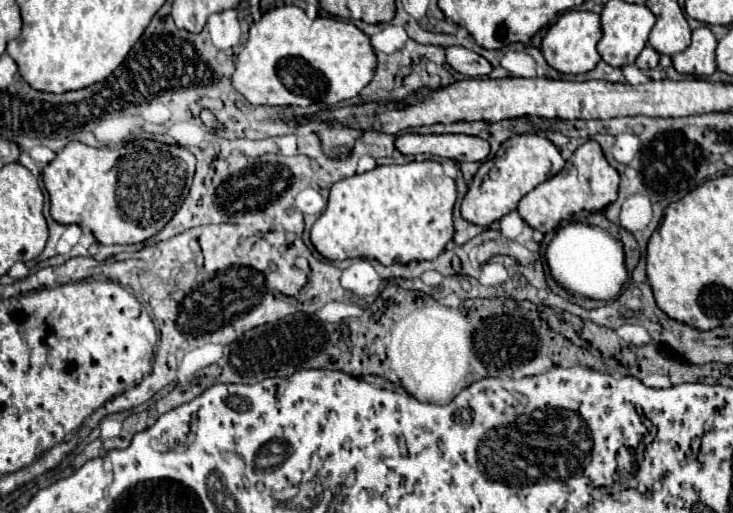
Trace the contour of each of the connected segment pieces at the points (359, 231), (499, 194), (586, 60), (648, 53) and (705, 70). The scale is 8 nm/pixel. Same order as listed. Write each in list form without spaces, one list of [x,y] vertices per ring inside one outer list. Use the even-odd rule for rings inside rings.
[[[412,161],[404,165],[384,165],[362,175],[346,177],[332,185],[328,207],[314,223],[310,239],[316,251],[330,261],[344,259],[376,259],[384,265],[410,263],[410,261],[432,261],[444,253],[446,245],[454,237],[454,213],[456,203],[456,181],[448,177],[438,161]]]
[[[524,133],[514,139],[508,139],[500,145],[498,153],[492,159],[486,159],[478,173],[474,175],[474,181],[460,205],[460,213],[466,221],[488,227],[490,223],[502,219],[510,211],[514,211],[520,203],[520,199],[530,193],[540,183],[552,179],[558,175],[564,167],[564,159],[558,151],[558,147],[544,135],[536,133]]]
[[[568,11],[558,17],[558,21],[548,29],[546,37],[542,39],[540,51],[550,67],[564,75],[580,75],[592,71],[598,61],[602,59],[596,45],[602,39],[602,21],[600,15],[594,11]]]
[[[646,45],[646,47],[642,49],[642,53],[638,55],[638,59],[636,59],[636,65],[638,65],[640,69],[652,69],[652,67],[658,65],[658,59],[660,59],[658,51],[652,49],[650,45]]]
[[[708,27],[692,31],[692,45],[672,57],[674,69],[682,75],[710,77],[716,71],[716,37]]]

